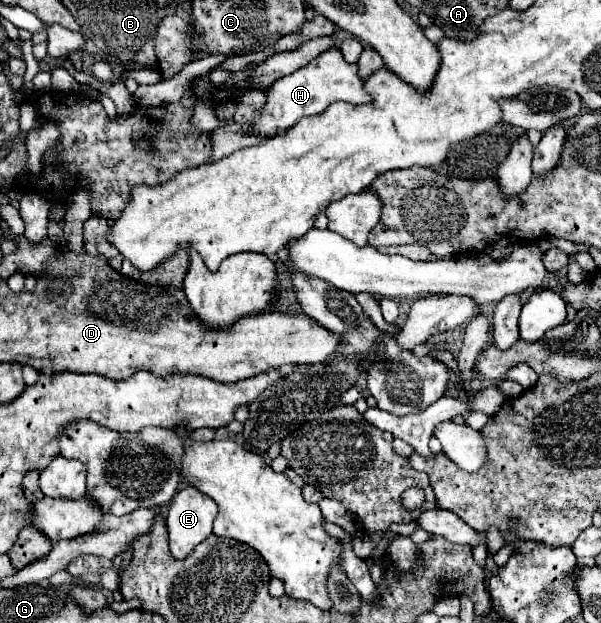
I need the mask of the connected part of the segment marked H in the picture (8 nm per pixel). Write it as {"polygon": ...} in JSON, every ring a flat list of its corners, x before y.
{"polygon":[[330,48,314,58,306,68,276,80,266,90,266,106,262,112,252,106,238,104,234,112,234,122,238,124,254,124,254,132,260,136,274,136,282,130,292,128,300,118,314,116,324,112,332,102,344,100,350,104,372,102,372,96,364,90,364,80,358,76,358,64,348,64,338,48]]}

